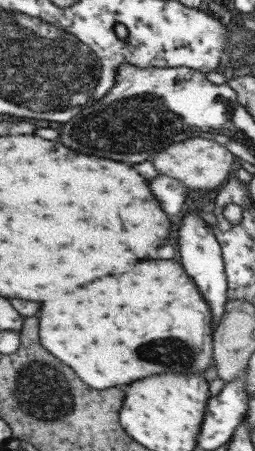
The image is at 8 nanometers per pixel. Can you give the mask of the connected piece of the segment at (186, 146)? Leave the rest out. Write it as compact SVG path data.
M190 138L180 143L174 143L160 153L154 155L152 165L158 173L164 173L168 177L181 181L191 192L198 193L203 190L211 190L215 187L221 187L230 179L230 171L235 161L235 156L229 151L228 146L222 146L209 139Z

